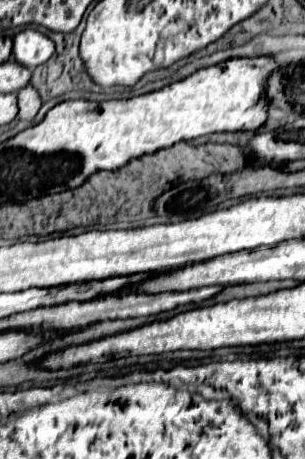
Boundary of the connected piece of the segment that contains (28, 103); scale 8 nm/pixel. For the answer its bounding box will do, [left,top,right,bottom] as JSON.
[17,86,41,120]

